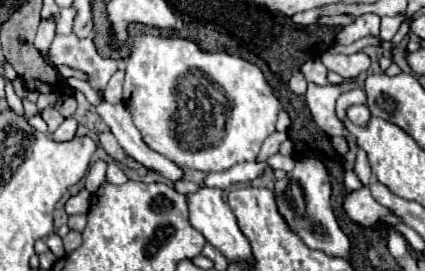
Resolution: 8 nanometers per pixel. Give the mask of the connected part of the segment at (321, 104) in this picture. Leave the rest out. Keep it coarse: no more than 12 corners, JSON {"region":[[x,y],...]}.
{"region":[[307,87],[315,123],[331,137],[349,135],[335,115],[337,97],[355,87]]}

